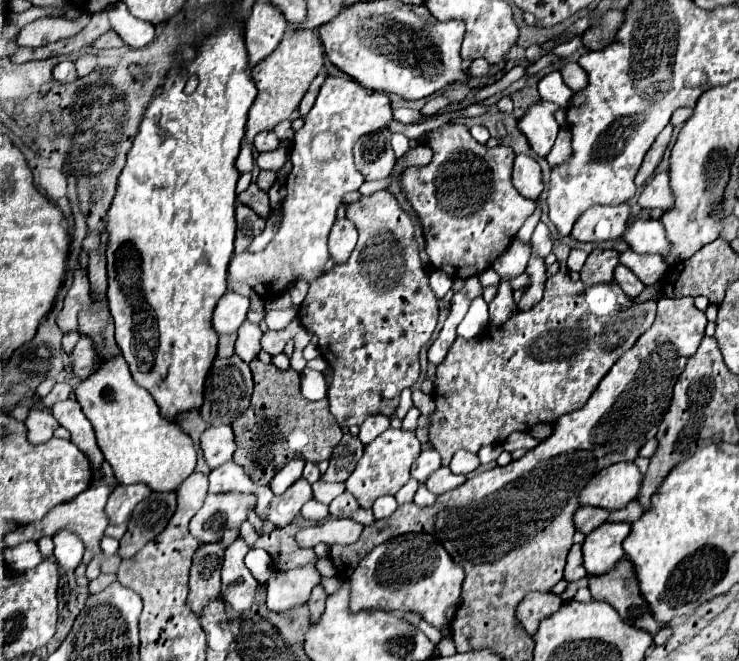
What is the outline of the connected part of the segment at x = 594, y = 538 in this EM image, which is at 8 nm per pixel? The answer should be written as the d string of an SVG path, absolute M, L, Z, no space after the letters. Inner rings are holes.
M604 522L594 532L590 532L582 544L584 566L588 574L604 574L610 570L618 558L624 556L622 540L630 534L630 524L626 522Z

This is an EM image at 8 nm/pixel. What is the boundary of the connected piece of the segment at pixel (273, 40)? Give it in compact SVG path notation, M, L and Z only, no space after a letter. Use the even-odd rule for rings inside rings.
M270 2L254 4L252 14L244 20L244 44L248 50L248 64L256 66L280 44L288 22Z

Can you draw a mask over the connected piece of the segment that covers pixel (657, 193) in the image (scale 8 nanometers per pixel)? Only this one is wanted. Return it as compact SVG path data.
M668 172L654 174L654 178L644 186L638 204L642 208L662 208L662 210L668 210L674 204L672 190L668 184Z

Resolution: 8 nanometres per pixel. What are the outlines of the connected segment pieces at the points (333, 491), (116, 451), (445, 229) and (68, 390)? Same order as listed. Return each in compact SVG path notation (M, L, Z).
M318 480L312 484L312 492L314 492L314 500L322 504L330 504L336 496L344 492L344 484L328 484L328 482Z
M122 356L108 358L90 378L78 384L74 394L86 418L92 422L98 448L112 466L118 484L142 482L154 492L174 492L194 472L196 450L192 438L176 422L160 416L154 398L132 380Z
M454 122L432 130L428 134L426 146L430 146L434 152L432 162L428 166L406 168L400 178L400 190L406 194L422 224L430 264L446 272L454 280L466 280L468 276L476 276L488 270L494 260L510 246L524 220L534 212L534 202L522 198L512 186L512 148L504 144L500 144L500 148L488 148L484 144L478 144L464 124Z
M56 382L56 386L52 388L52 392L44 398L40 398L40 402L46 406L46 408L52 408L54 402L58 400L66 400L66 396L72 394L72 386L68 382Z

